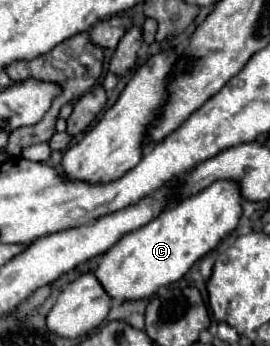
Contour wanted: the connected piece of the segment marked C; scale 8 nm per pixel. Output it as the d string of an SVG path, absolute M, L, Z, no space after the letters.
M227 180L213 182L199 194L163 210L163 214L153 218L147 226L123 236L119 244L103 254L93 274L111 300L135 302L149 298L159 288L183 278L199 258L211 252L237 226L239 216L239 188Z

